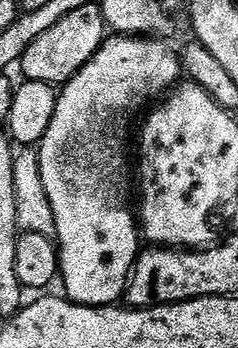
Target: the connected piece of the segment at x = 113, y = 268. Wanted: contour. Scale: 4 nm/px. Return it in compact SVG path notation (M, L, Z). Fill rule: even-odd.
M115 34L107 38L92 61L88 61L88 65L84 65L84 69L80 69L80 73L76 73L76 77L69 79L58 91L52 125L48 125L48 133L44 133L41 143L37 144L40 177L43 178L52 213L55 214L60 283L66 286L64 295L71 303L85 307L117 304L126 294L126 282L130 280L130 271L139 257L140 223L135 208L134 211L130 208L130 199L126 196L126 175L122 172L126 163L121 159L122 147L117 137L110 135L110 122L121 115L130 115L141 107L149 108L183 78L179 52L174 52L162 42L166 41L158 37L133 35Z

